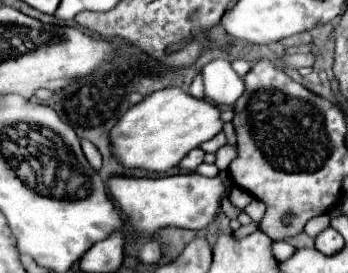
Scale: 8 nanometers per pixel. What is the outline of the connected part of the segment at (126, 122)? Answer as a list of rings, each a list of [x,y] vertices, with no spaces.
[[[180,87],[156,91],[130,107],[130,111],[112,129],[114,155],[128,169],[140,167],[156,173],[166,171],[178,165],[188,151],[200,147],[204,141],[222,131],[224,121],[220,119],[220,113],[220,107],[212,105],[212,101],[196,99]]]

